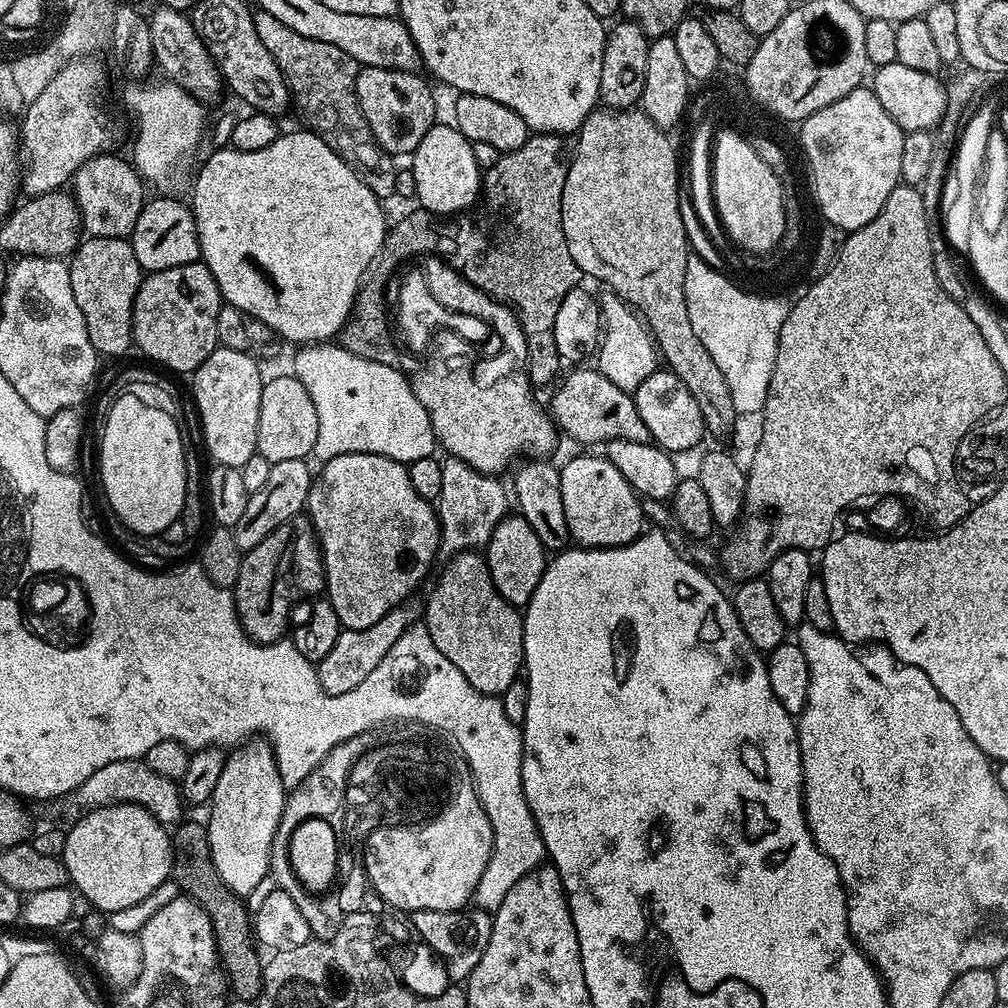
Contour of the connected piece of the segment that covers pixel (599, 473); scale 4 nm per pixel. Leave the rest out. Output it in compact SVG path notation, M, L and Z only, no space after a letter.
M576 456L565 464L559 465L560 485L562 486L562 510L566 510L566 526L569 537L577 545L585 548L620 548L623 544L629 544L631 540L637 540L645 531L644 512L640 509L641 497L633 492L630 482L622 478L622 470L614 466L607 456Z

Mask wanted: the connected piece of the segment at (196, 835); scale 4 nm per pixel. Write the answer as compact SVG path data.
M181 823L171 837L174 855L172 857L172 874L174 880L187 899L196 901L210 918L216 949L220 955L220 967L228 978L231 995L237 1000L255 1001L264 985L264 964L258 951L257 941L253 935L253 917L241 897L236 896L222 882L210 854L208 830L203 823Z

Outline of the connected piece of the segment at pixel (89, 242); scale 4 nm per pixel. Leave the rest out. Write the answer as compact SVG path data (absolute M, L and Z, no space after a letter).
M88 236L81 239L77 249L70 257L70 286L74 290L74 299L82 309L82 318L86 318L86 334L90 334L90 342L101 357L120 356L129 347L133 347L132 311L136 295L140 289L142 269L138 258L134 258L131 239L98 238Z

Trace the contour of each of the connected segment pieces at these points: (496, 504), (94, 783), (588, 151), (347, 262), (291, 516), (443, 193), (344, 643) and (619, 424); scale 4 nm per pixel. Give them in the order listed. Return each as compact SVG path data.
M448 456L442 463L442 494L434 507L440 522L440 551L444 558L460 552L480 550L494 534L494 526L502 522L510 512L510 496L499 484L495 475L479 472L458 458Z
M143 759L106 762L102 770L94 770L94 774L90 774L90 778L86 778L86 782L82 782L82 786L78 786L76 791L64 795L62 804L65 814L72 822L79 820L82 813L92 812L95 808L105 808L115 804L137 804L160 824L176 826L181 823L180 815L186 811L177 781L162 778L162 774L154 774L154 770L150 770L150 766L145 764Z
M597 107L584 119L575 137L576 148L571 153L566 174L566 186L562 186L562 234L566 234L566 246L570 246L570 258L585 277L607 286L625 304L642 317L643 323L672 372L694 394L694 402L700 396L724 396L728 404L730 386L718 370L718 362L710 358L710 350L702 346L694 326L690 326L690 310L686 306L686 262L690 245L686 238L686 226L682 226L682 214L678 214L678 194L682 187L680 164L676 161L676 148L665 129L659 128L639 107Z
M303 131L288 132L285 136L284 133L277 135L276 140L262 150L240 152L231 146L220 148L201 166L196 181L192 180L190 184L190 197L192 196L190 207L196 220L202 263L210 270L210 274L214 274L214 282L218 282L223 303L234 305L245 316L260 319L273 329L281 341L289 340L288 344L292 346L328 342L339 333L352 312L352 303L356 292L360 289L360 283L364 281L372 261L380 253L390 227L389 221L384 221L384 208L380 205L383 204L381 197L375 196L370 186L362 182L360 173L351 168L341 156L334 154L334 150L330 150L330 146L326 146L326 142L322 142L322 138L315 132Z
M303 459L272 465L266 486L262 486L262 490L249 495L242 518L238 518L236 525L231 528L234 542L238 542L241 553L246 553L254 546L258 546L258 542L262 542L262 538L278 530L278 526L296 519L305 511L314 479L313 469L308 469L308 463L307 459Z
M433 124L426 138L418 142L415 152L410 156L416 187L415 199L420 200L419 207L423 211L440 218L452 218L455 212L466 211L482 192L482 169L474 158L472 141L465 138L459 128L448 124Z
M405 602L399 608L390 610L382 618L378 618L378 622L374 622L374 626L370 626L366 630L354 630L353 628L341 630L338 634L338 642L334 642L330 654L326 654L326 658L320 660L316 669L321 686L334 696L346 694L350 690L362 686L362 682L366 682L366 677L375 670L378 662L382 662L382 658L386 658L386 654L390 654L390 646L394 646L394 642L398 642L398 638L402 638L406 629L417 623L417 609L415 612L410 605L411 603Z
M588 366L573 367L576 369L555 385L557 388L552 396L550 415L557 429L580 444L603 446L610 440L649 443L646 422L642 422L638 414L635 399L621 390L614 380L603 376L595 367L584 367Z

